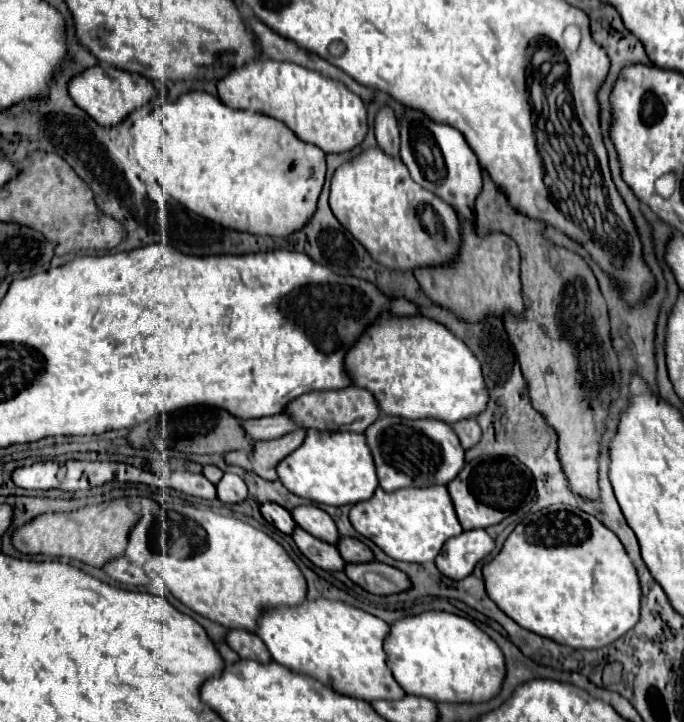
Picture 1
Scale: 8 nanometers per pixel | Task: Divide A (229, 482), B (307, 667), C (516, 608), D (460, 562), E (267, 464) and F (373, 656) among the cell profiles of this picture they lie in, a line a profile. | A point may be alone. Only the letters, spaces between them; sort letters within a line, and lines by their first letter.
A
B F
C
D
E

